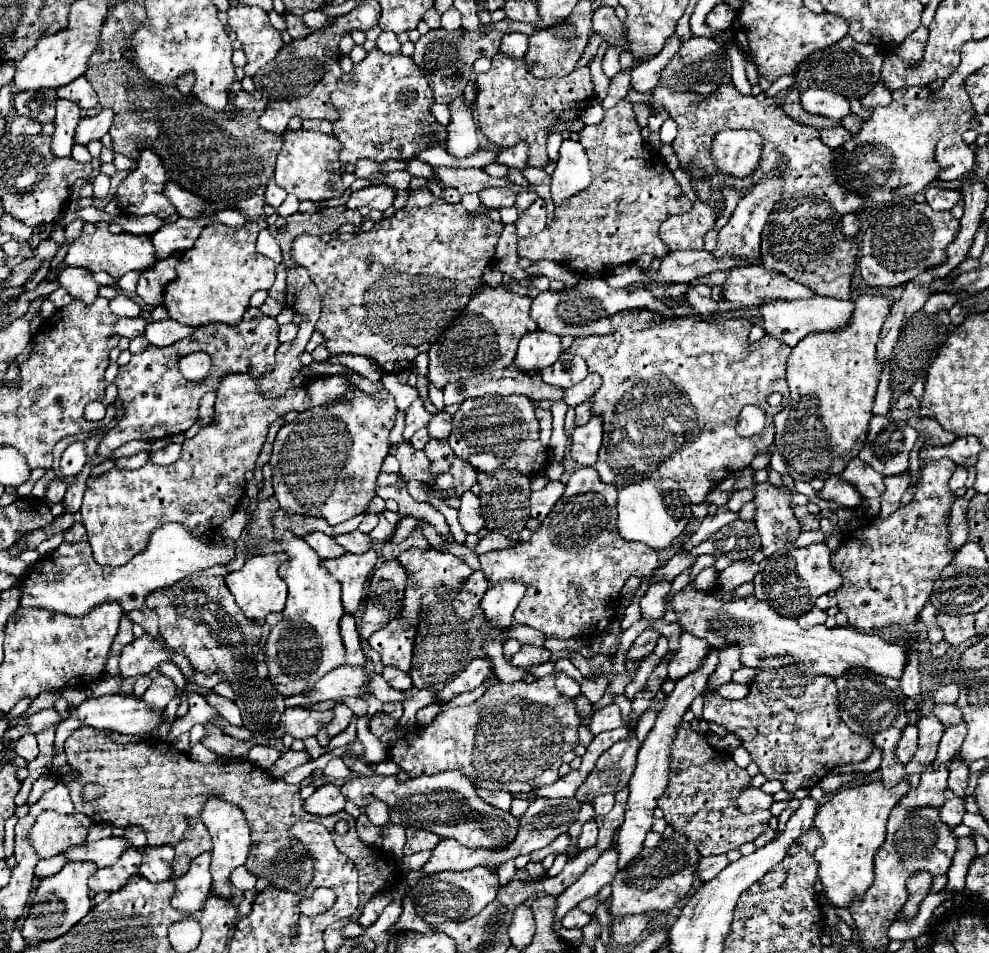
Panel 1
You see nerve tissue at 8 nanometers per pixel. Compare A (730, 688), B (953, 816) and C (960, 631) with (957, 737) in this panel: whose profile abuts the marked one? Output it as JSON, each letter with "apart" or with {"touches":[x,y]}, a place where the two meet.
{"A":"apart","B":"apart","C":"apart"}

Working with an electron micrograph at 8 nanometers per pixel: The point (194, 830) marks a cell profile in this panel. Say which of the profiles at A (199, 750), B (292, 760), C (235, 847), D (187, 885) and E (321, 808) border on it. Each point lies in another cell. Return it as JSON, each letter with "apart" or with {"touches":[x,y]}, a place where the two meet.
{"A":{"touches":[198,760]},"B":{"touches":[270,776]},"C":{"touches":[244,817]},"D":{"touches":[190,864]},"E":{"touches":[318,815]}}

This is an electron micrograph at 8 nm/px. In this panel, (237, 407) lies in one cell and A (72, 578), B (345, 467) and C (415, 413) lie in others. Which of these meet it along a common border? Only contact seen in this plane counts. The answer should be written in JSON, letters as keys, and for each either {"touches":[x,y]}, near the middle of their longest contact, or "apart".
{"A":{"touches":[144,548]},"B":{"touches":[328,404]},"C":"apart"}

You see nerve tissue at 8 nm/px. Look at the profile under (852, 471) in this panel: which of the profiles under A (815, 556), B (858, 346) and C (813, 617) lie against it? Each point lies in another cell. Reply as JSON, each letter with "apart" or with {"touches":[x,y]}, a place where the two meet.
{"A":"apart","B":{"touches":[846,465]},"C":"apart"}

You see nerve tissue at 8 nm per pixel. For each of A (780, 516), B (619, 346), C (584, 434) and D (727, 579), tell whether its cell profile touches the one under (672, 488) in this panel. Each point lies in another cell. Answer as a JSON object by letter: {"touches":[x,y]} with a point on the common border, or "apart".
{"A":"apart","B":{"touches":[661,479]},"C":"apart","D":"apart"}

